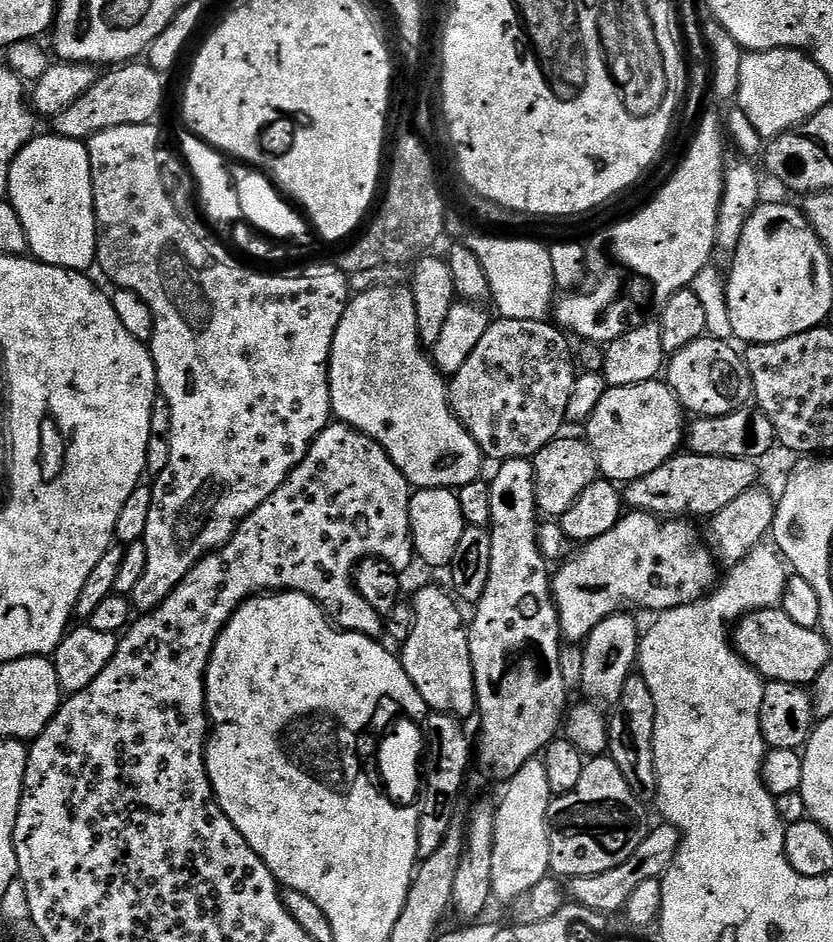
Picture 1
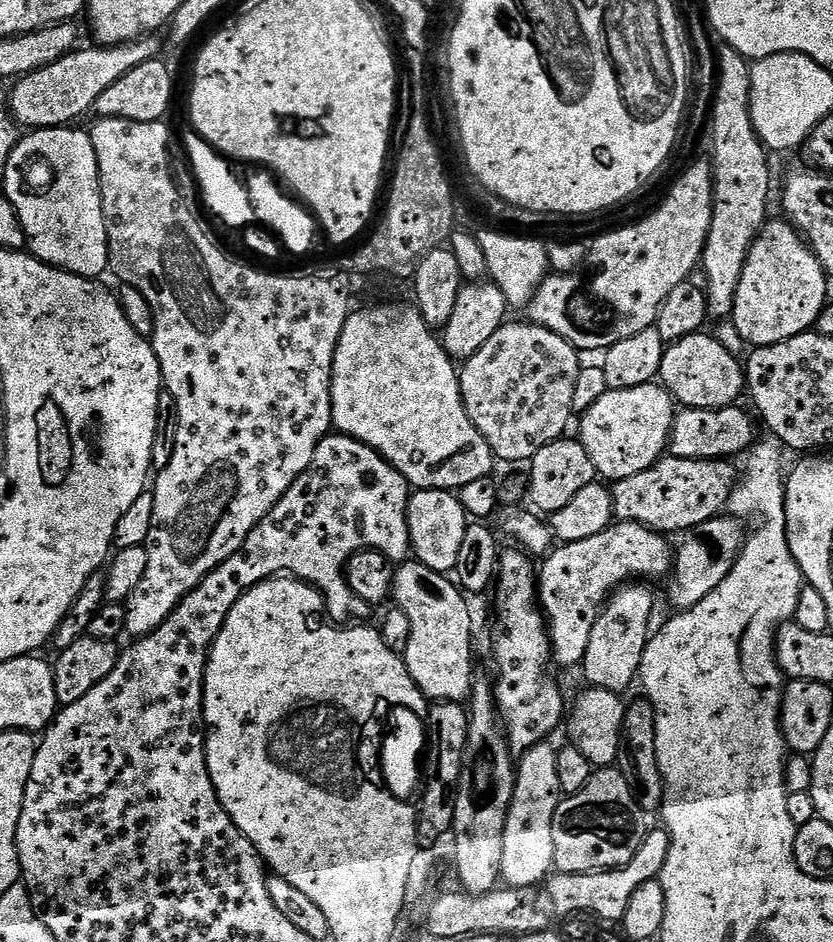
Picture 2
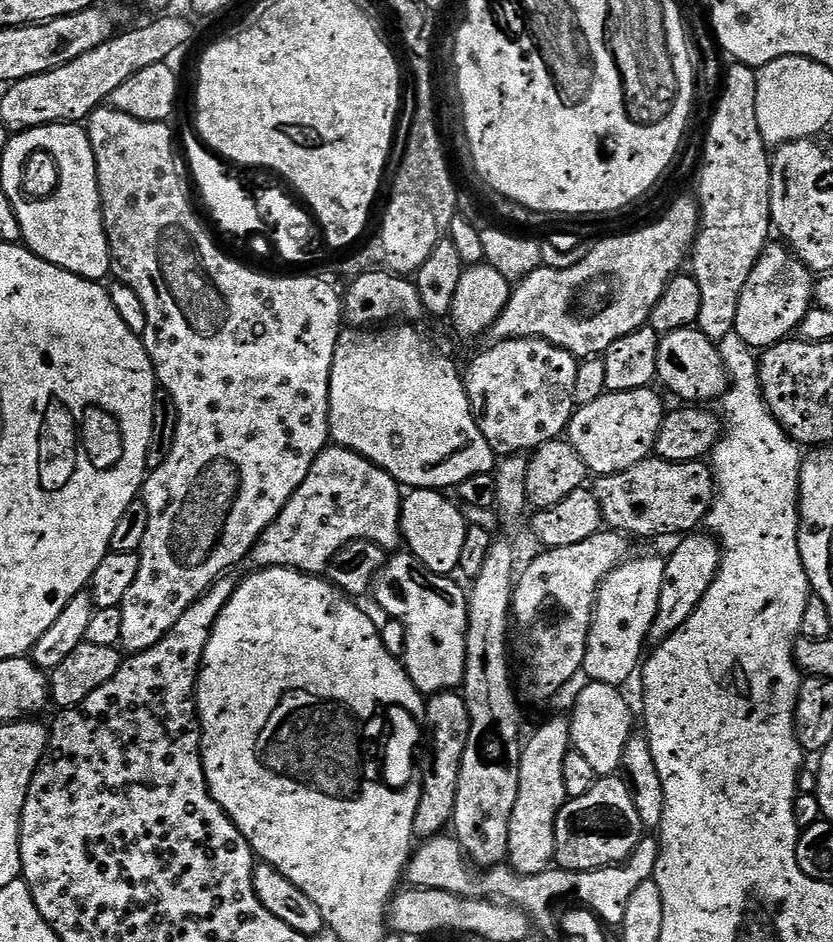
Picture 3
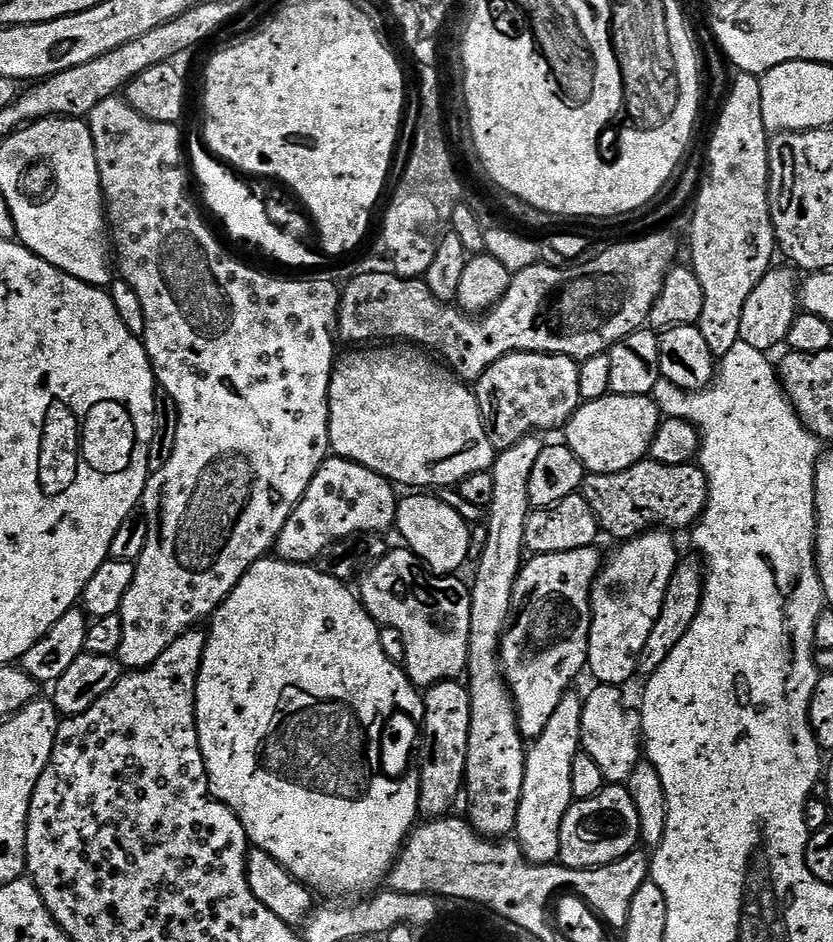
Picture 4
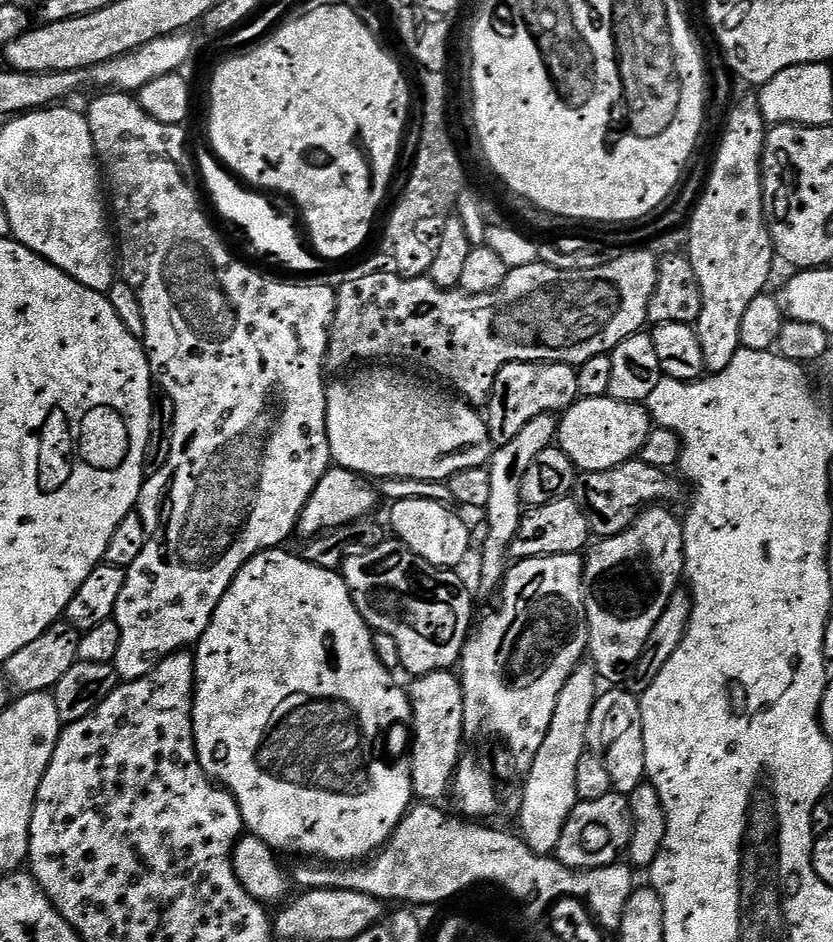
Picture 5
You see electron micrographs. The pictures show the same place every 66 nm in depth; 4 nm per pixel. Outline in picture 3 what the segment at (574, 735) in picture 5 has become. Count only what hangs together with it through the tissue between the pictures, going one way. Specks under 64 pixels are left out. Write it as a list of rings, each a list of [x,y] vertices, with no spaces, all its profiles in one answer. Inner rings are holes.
[[[556,716],[553,720],[548,720],[529,740],[523,745],[520,754],[520,777],[518,778],[518,802],[514,802],[514,814],[510,818],[510,834],[508,835],[508,859],[507,863],[515,872],[522,876],[530,874],[538,874],[544,872],[547,868],[553,867],[556,858],[556,816],[560,813],[560,808],[564,805],[564,801],[568,799],[566,794],[566,782],[562,782],[562,762],[566,762],[566,754],[570,751],[569,743],[569,721],[563,716]]]

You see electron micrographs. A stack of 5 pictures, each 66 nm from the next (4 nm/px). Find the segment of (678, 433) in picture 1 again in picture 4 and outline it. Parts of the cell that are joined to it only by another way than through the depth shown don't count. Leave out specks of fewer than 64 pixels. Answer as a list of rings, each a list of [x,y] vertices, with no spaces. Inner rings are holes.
[[[609,394],[581,403],[575,414],[569,416],[566,443],[589,473],[614,474],[634,466],[651,453],[661,419],[661,410],[651,396]]]

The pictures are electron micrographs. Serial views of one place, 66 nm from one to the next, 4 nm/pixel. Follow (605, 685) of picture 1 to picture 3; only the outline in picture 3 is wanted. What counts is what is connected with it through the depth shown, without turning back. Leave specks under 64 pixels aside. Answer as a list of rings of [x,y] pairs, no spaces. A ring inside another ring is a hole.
[[[635,556],[619,564],[596,592],[596,606],[582,669],[589,681],[624,686],[641,667],[646,652],[644,644],[649,643],[648,631],[654,622],[654,614],[658,614],[664,560],[656,556]]]

